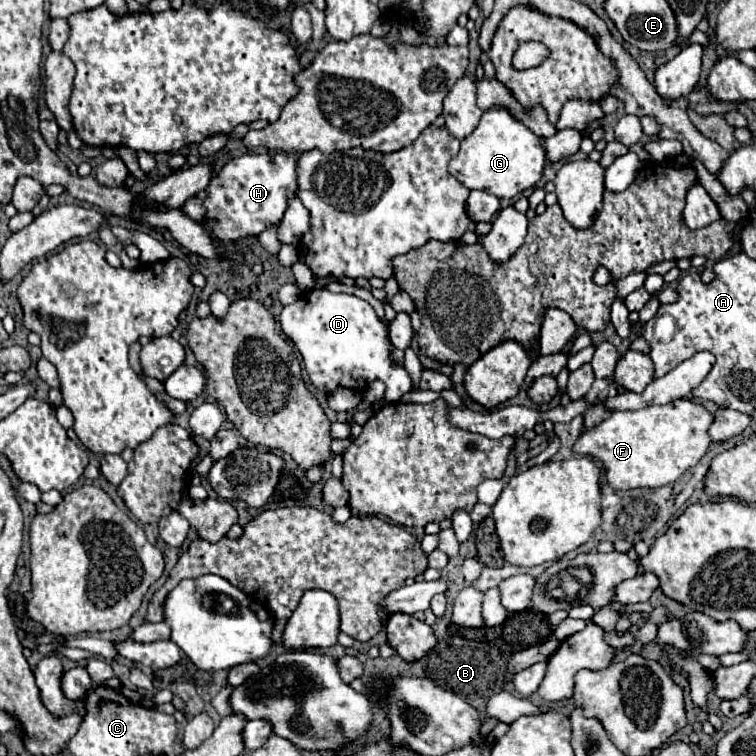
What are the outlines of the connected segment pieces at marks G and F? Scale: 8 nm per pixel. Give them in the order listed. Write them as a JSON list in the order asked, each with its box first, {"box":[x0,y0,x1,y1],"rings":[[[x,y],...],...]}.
[{"box":[448,110,548,198],"rings":[[[486,110],[478,128],[462,140],[460,152],[452,158],[448,170],[470,190],[478,188],[498,198],[516,198],[522,190],[536,186],[546,162],[548,158],[540,136],[506,110]]]},{"box":[574,398,714,490],"rings":[[[680,398],[666,406],[648,406],[642,410],[620,410],[592,430],[586,430],[574,444],[574,452],[602,460],[608,484],[616,490],[660,488],[676,482],[688,468],[696,466],[708,452],[712,438],[708,434],[714,414],[692,398]]]}]

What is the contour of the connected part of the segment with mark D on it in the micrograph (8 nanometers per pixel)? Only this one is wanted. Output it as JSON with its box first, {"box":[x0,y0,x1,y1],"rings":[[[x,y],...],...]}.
{"box":[280,288,412,402],"rings":[[[326,288],[308,290],[294,304],[282,308],[280,328],[296,344],[304,368],[318,390],[332,392],[338,386],[344,386],[364,392],[368,382],[380,378],[386,386],[386,402],[398,402],[412,388],[406,370],[392,366],[386,324],[378,320],[374,308],[362,298],[332,294]]]}

